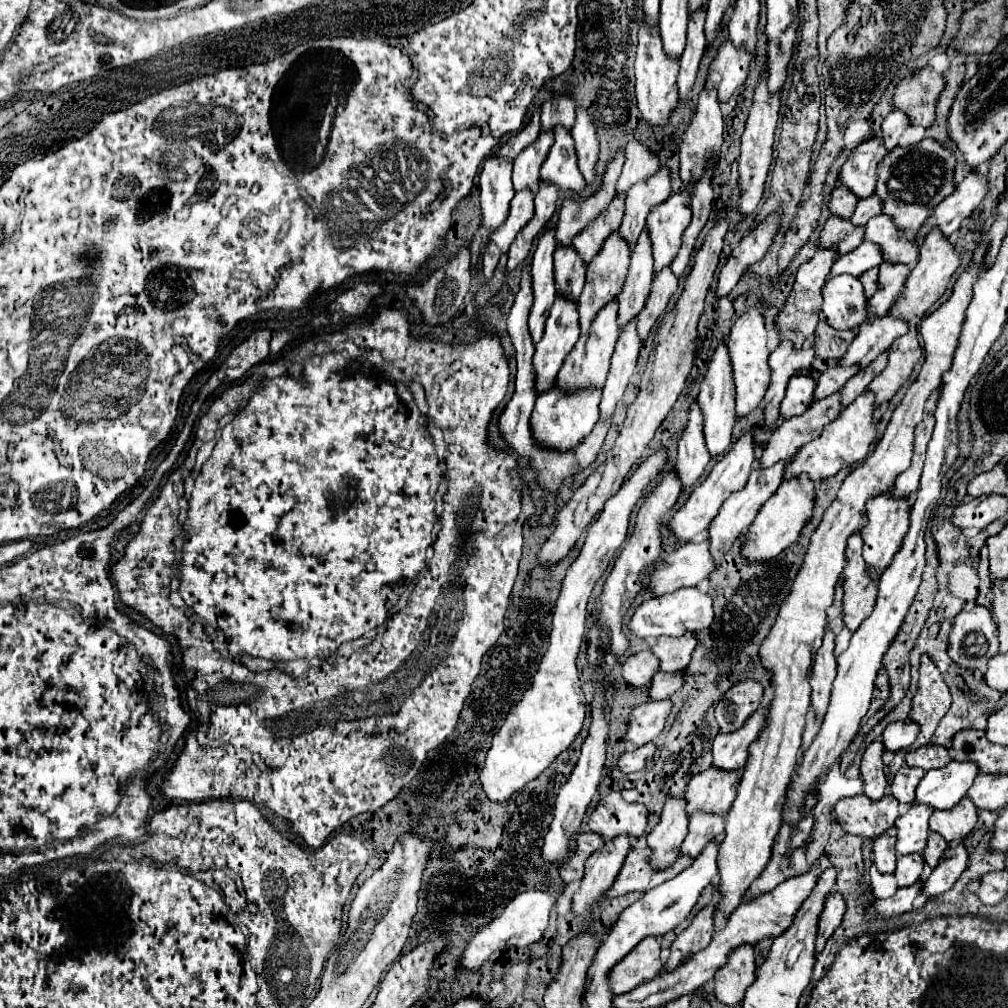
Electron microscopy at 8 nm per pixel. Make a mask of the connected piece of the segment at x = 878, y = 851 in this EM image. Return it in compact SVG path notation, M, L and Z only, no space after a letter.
M881 835L873 843L873 855L875 855L873 861L881 873L893 873L895 871L895 863L897 863L895 843L897 843L897 839L889 837L889 835Z

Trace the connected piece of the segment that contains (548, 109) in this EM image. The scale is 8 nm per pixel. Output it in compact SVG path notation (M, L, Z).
M559 97L553 103L541 107L541 131L553 131L557 125L571 131L575 123L575 101L569 97Z

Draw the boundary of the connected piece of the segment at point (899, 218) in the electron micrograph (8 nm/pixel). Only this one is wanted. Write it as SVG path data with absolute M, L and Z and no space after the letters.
M923 139L909 147L897 147L879 165L875 193L883 201L883 213L891 215L901 231L919 231L923 219L931 215L931 207L937 207L955 189L955 165L955 153L937 139Z

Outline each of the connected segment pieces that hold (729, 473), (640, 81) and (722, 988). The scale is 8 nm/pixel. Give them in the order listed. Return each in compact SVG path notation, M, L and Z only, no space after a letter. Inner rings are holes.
M751 425L745 433L743 433L743 437L741 439L737 439L735 441L735 445L729 449L729 453L725 453L725 457L711 469L711 473L707 475L707 479L703 481L703 483L699 483L693 491L691 491L691 495L687 497L687 501L685 501L685 505L671 517L671 521L667 523L669 525L669 529L685 543L685 541L691 541L699 531L703 531L703 529L707 529L709 525L711 525L711 521L715 519L715 515L717 515L717 511L719 511L719 507L723 505L723 501L731 495L731 493L735 493L735 491L739 491L739 489L743 489L743 485L747 483L747 479L749 479L749 473L751 473L751 463L753 463L753 459L755 459L755 429L757 429L757 425Z
M643 23L639 29L639 45L635 57L635 79L637 79L635 97L643 121L647 121L649 125L663 127L669 123L669 117L677 107L677 87L675 87L677 71L679 71L679 61L667 59L667 55L663 53L659 31L647 29L647 23Z
M743 945L729 955L729 963L715 973L715 997L729 1007L741 1007L747 987L755 981L753 947Z

